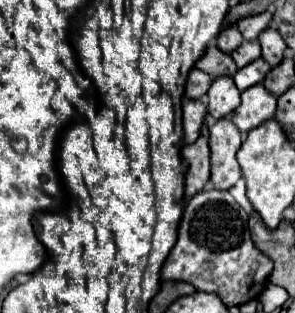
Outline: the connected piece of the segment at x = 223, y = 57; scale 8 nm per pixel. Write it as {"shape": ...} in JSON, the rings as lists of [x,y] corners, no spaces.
{"shape":[[[214,44],[206,48],[204,56],[196,62],[196,68],[208,72],[212,78],[222,76],[222,74],[234,76],[236,70],[238,70],[238,66],[234,64],[234,60],[232,60],[228,54],[224,54],[224,52],[222,52],[218,46],[214,46]]]}

